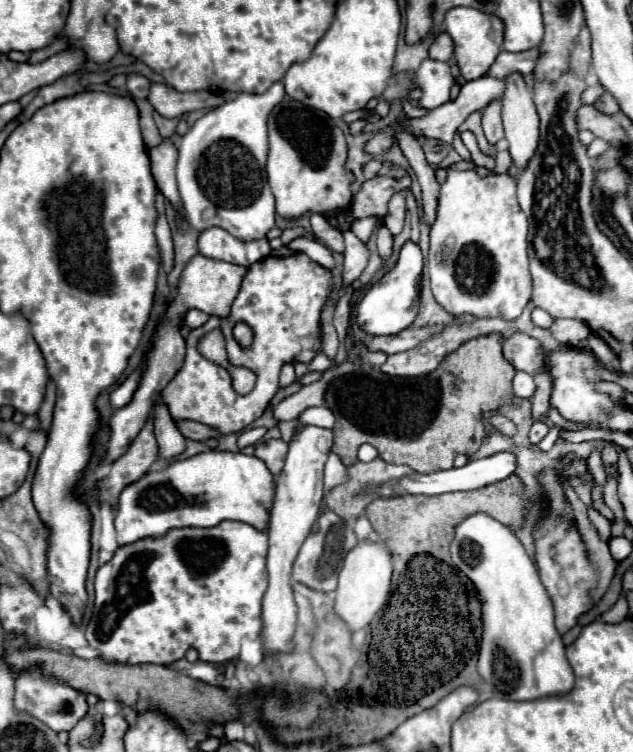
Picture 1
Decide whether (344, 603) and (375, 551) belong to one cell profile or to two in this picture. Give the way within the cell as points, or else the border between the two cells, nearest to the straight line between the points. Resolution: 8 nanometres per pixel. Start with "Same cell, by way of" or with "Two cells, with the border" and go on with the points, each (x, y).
Same cell, by way of (366, 582)

